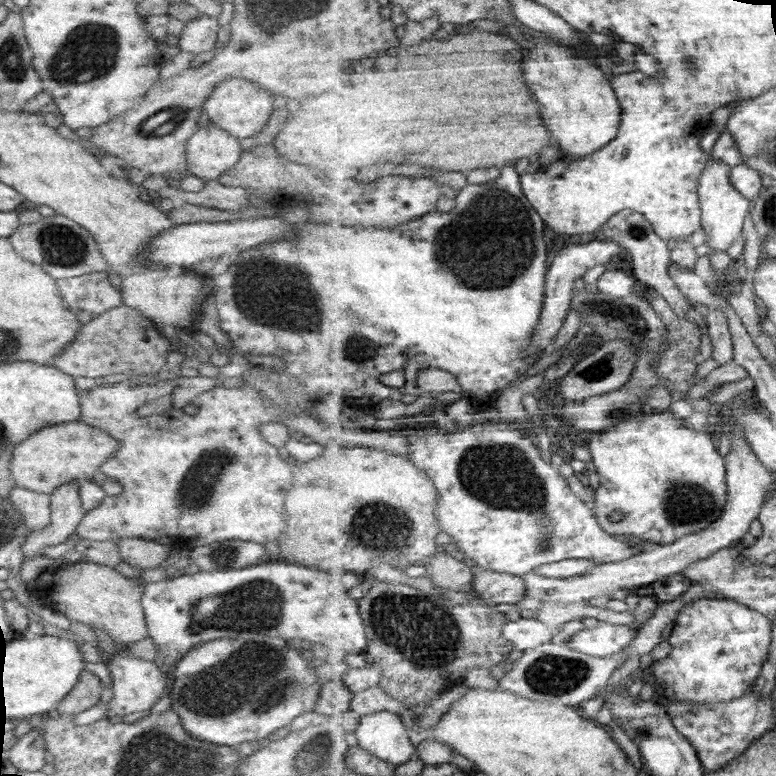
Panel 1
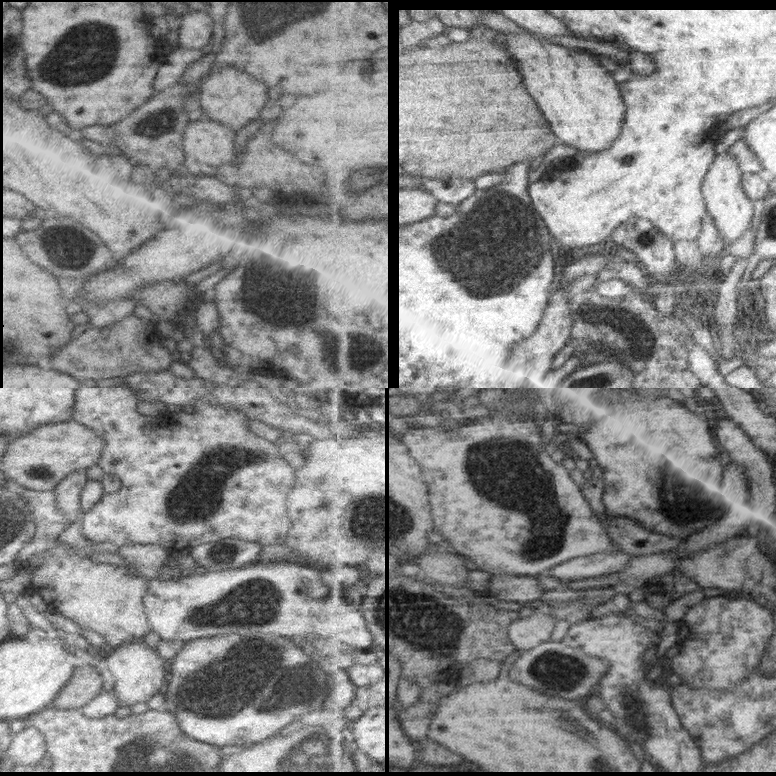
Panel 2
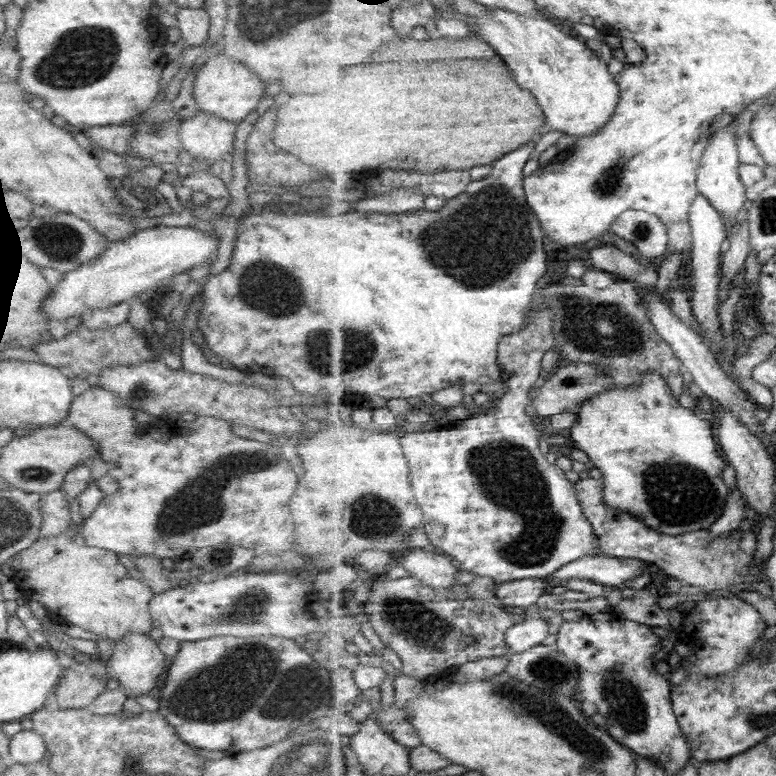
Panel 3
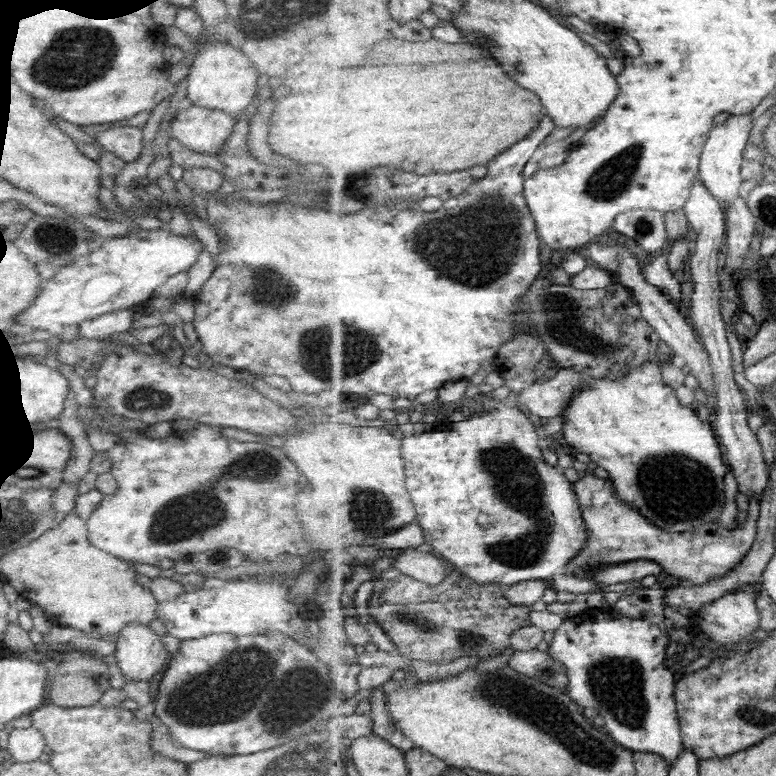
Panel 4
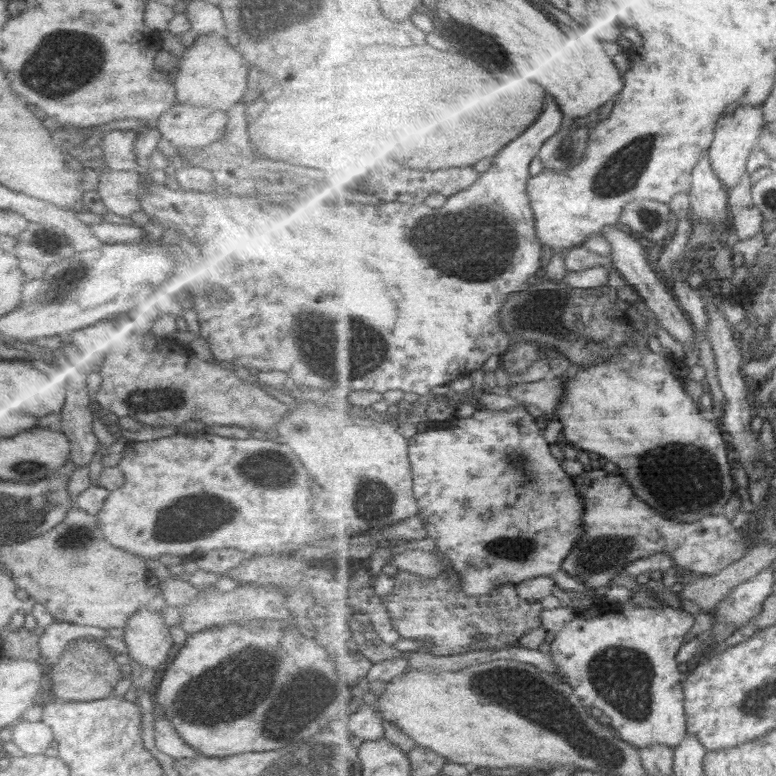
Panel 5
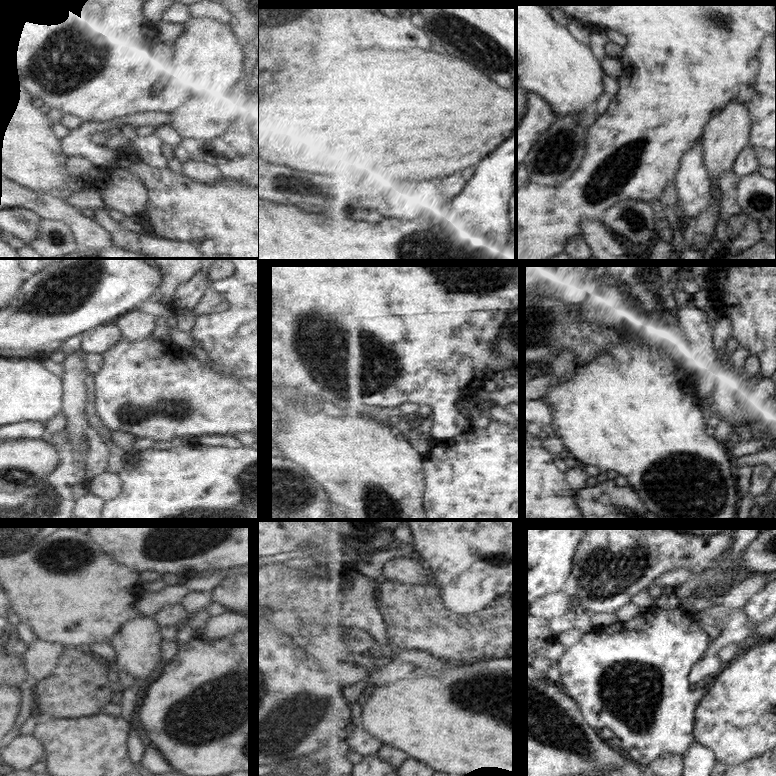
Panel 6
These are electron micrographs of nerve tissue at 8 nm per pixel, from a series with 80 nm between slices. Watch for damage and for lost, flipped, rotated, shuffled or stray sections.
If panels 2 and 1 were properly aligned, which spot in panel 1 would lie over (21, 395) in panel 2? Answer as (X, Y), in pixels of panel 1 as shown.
(21, 398)

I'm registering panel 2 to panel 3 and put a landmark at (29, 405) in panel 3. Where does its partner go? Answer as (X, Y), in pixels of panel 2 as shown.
(29, 402)

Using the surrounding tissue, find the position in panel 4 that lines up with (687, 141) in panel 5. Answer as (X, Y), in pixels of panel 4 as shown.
(681, 145)

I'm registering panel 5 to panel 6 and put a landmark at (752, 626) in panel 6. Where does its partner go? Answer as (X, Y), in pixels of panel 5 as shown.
(743, 607)

